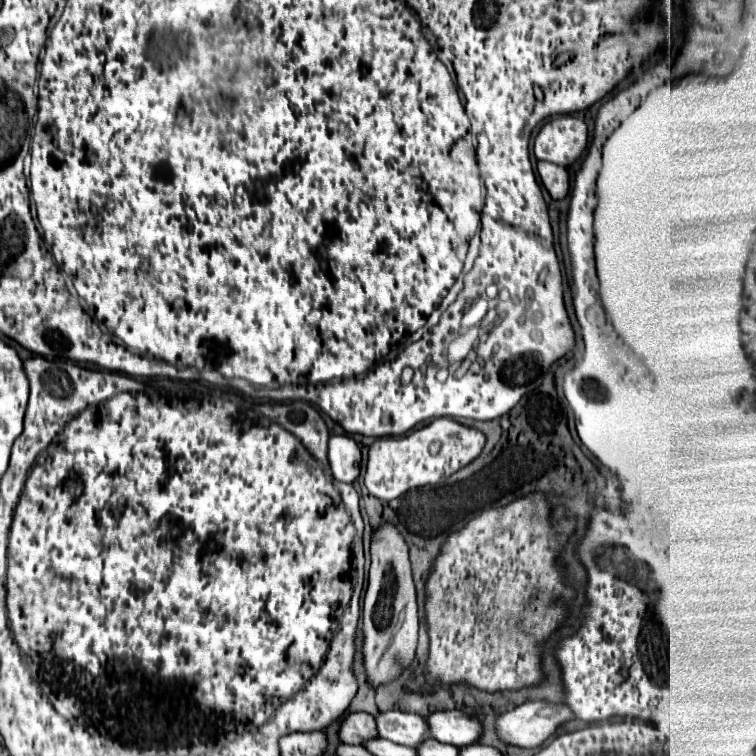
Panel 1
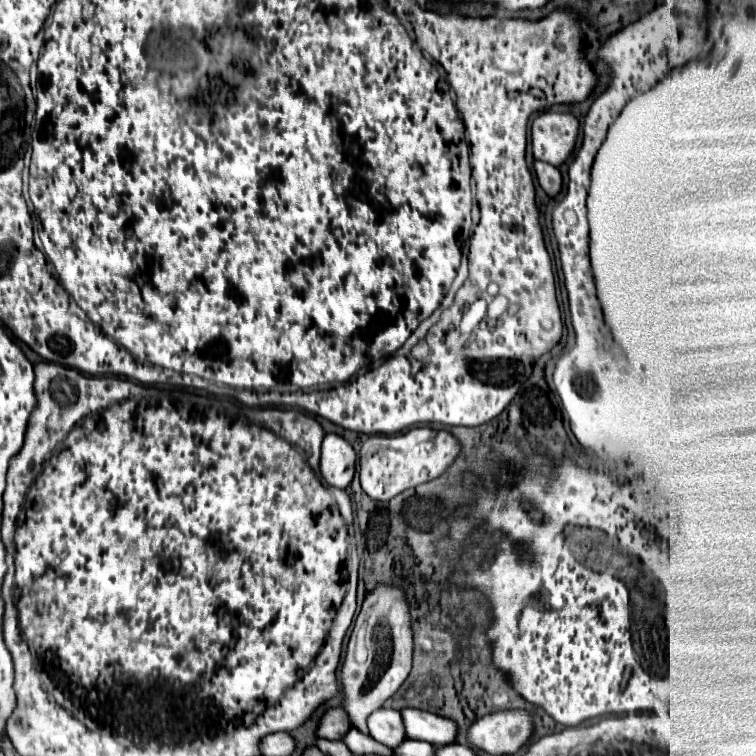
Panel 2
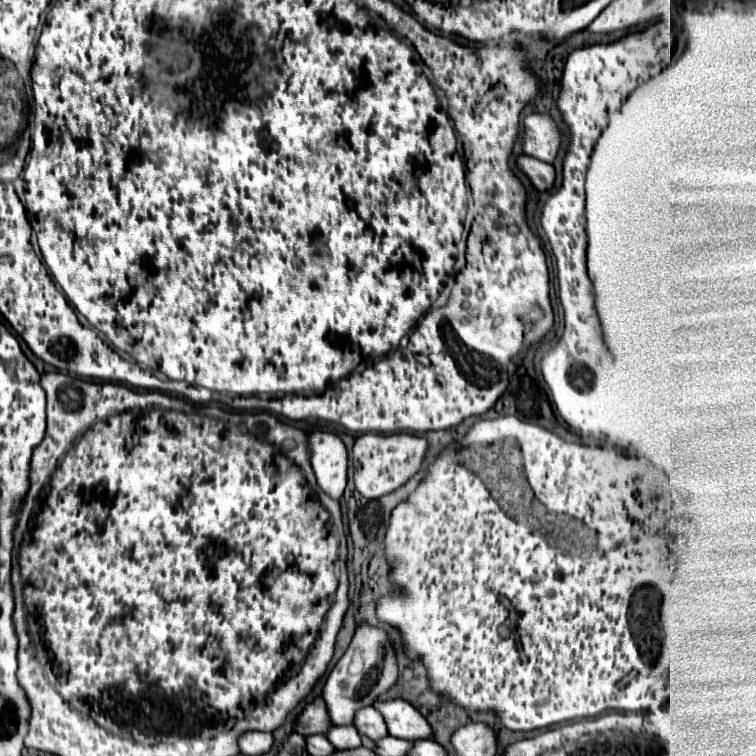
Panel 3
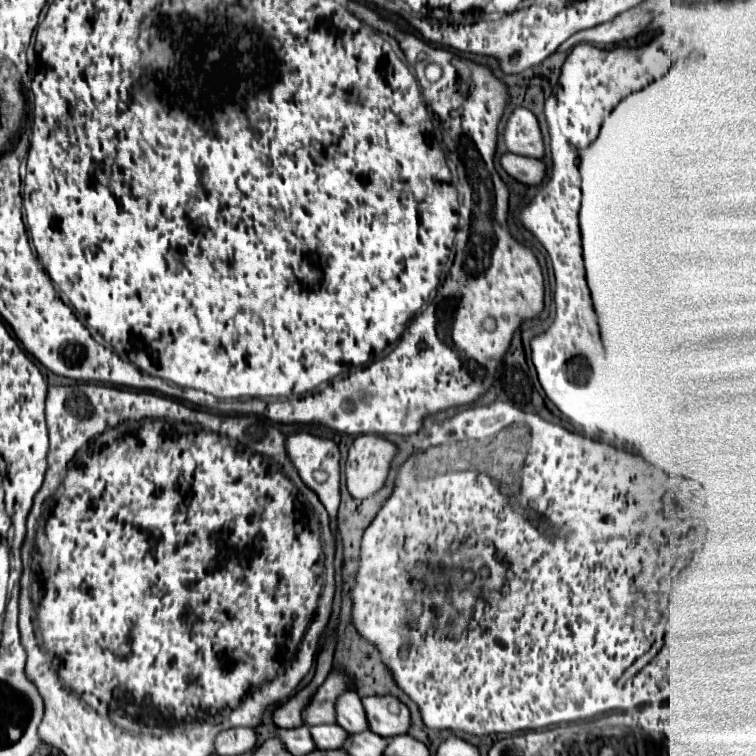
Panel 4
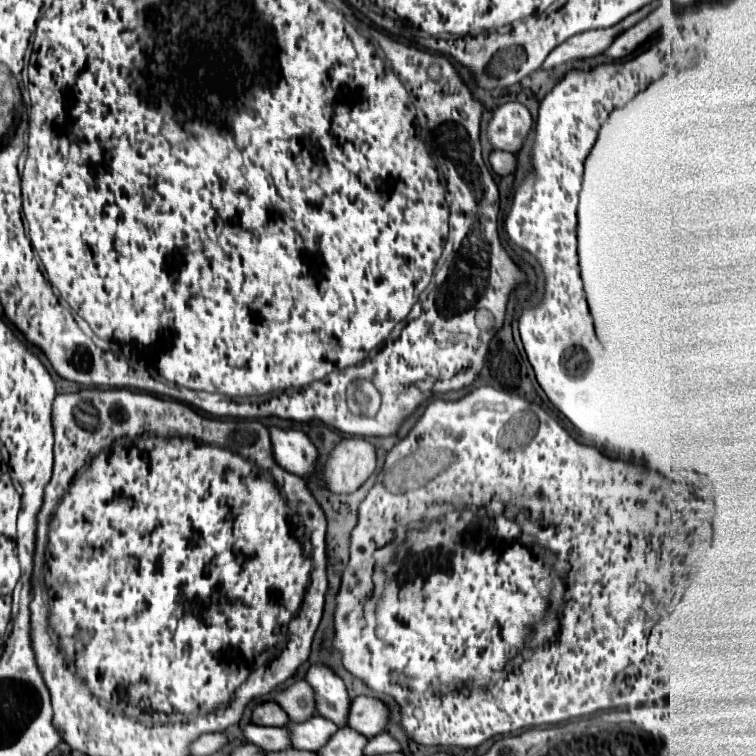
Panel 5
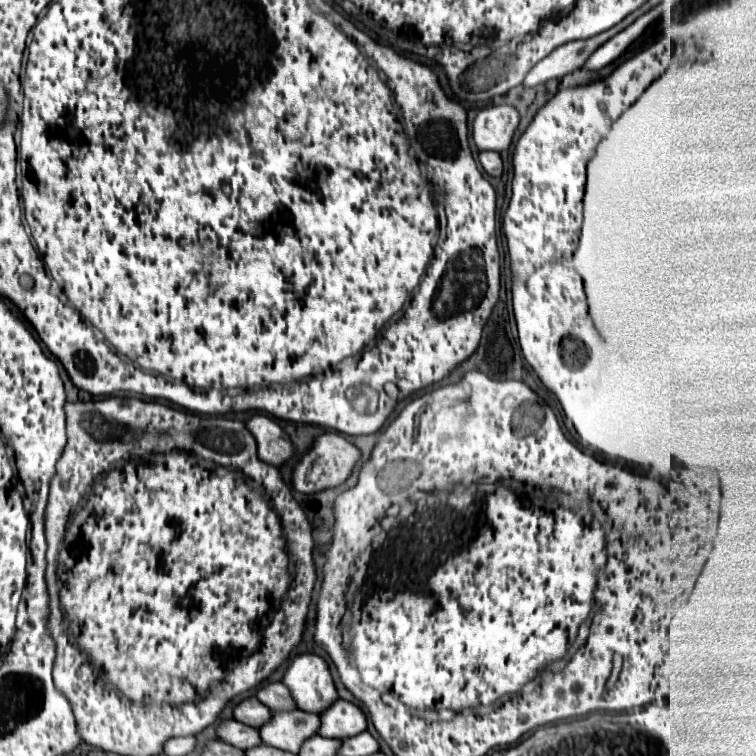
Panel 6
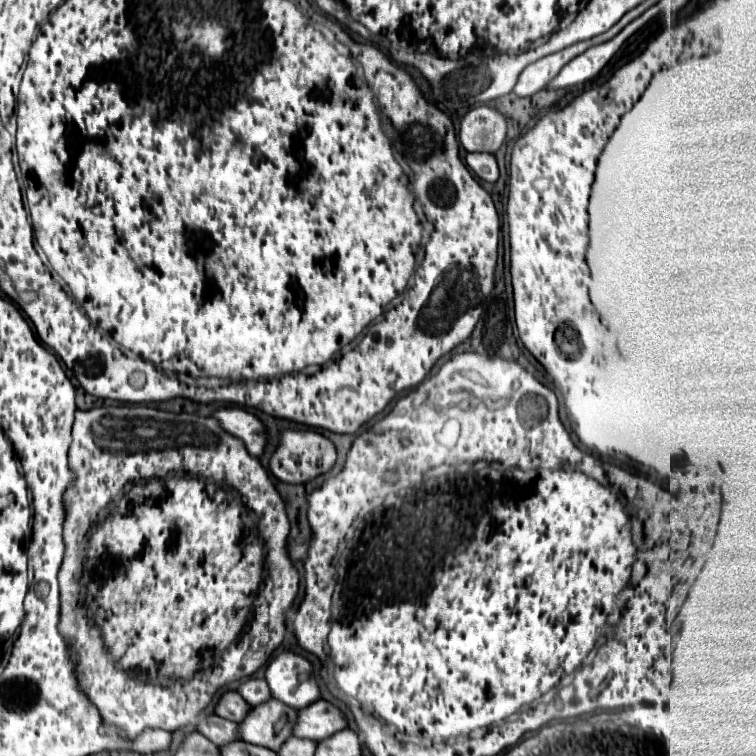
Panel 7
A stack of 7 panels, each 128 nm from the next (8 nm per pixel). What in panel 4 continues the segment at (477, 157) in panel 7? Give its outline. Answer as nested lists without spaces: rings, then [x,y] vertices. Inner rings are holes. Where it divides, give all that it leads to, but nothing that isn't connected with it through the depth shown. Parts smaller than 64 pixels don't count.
[[[506,152],[506,154],[502,154],[500,164],[512,178],[516,178],[518,182],[524,182],[528,186],[536,186],[544,178],[544,164],[536,158],[526,158],[526,156]]]

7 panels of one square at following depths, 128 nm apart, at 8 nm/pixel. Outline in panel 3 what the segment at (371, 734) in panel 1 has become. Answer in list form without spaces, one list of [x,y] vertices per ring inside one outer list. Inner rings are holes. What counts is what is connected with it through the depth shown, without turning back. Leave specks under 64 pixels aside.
[[[316,696],[312,702],[308,702],[294,722],[294,730],[302,736],[324,734],[328,728],[330,728],[330,720],[328,720],[326,704],[320,696]]]

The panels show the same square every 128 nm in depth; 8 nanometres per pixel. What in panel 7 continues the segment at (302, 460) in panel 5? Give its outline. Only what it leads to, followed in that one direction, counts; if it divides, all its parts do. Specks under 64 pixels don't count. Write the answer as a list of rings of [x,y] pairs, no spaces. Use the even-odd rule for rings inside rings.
[[[218,408],[212,414],[214,420],[232,436],[240,438],[252,456],[260,456],[264,450],[262,422],[242,408]]]

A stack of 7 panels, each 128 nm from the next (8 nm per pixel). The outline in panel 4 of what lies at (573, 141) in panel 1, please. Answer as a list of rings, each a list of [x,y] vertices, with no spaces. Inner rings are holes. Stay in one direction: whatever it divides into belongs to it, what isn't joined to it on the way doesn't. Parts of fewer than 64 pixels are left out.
[[[522,106],[514,108],[508,118],[504,128],[504,142],[512,154],[530,156],[530,158],[542,158],[544,154],[538,120],[528,108]]]

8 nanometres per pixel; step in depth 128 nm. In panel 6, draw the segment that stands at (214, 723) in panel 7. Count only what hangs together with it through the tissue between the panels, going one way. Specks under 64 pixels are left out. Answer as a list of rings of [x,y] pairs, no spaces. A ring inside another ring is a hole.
[[[220,720],[218,728],[216,728],[216,736],[240,750],[248,750],[248,748],[254,748],[260,744],[256,728],[236,722],[236,720]]]

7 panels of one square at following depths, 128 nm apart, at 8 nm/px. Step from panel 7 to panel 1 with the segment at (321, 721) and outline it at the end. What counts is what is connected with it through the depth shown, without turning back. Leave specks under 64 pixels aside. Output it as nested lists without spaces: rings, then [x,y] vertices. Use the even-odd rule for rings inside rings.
[[[448,710],[434,712],[426,716],[426,724],[430,728],[430,736],[442,744],[452,746],[468,746],[478,740],[482,728],[480,722],[464,710]]]

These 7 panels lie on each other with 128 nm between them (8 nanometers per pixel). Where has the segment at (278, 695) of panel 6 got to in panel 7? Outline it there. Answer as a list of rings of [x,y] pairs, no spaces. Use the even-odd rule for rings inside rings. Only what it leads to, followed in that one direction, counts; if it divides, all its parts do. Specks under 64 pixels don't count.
[[[250,678],[250,680],[246,680],[244,684],[240,684],[238,694],[240,694],[240,696],[242,696],[250,706],[262,704],[264,700],[270,698],[268,684],[266,684],[264,680],[258,680],[258,678]]]

